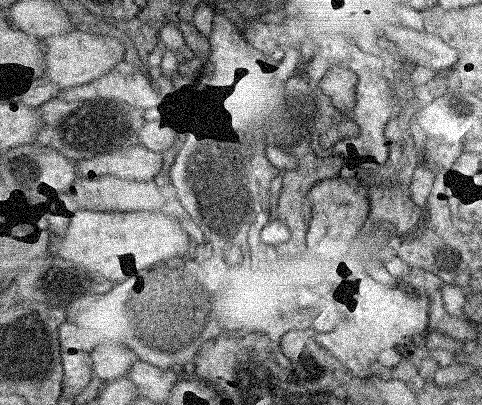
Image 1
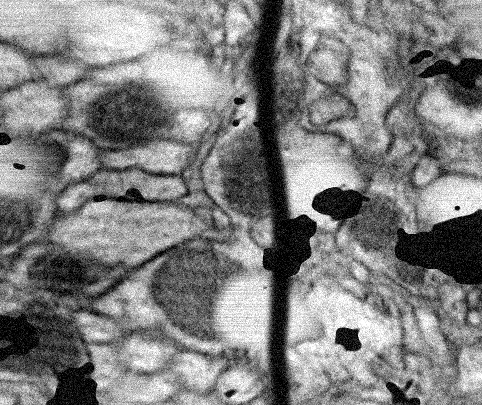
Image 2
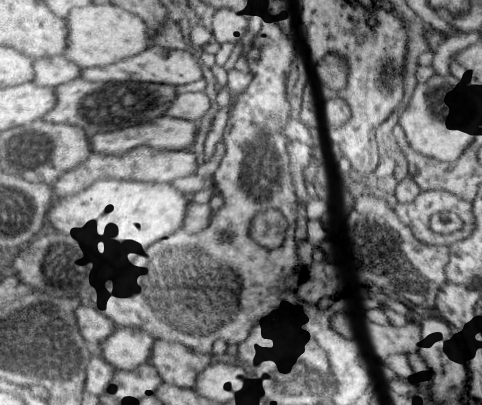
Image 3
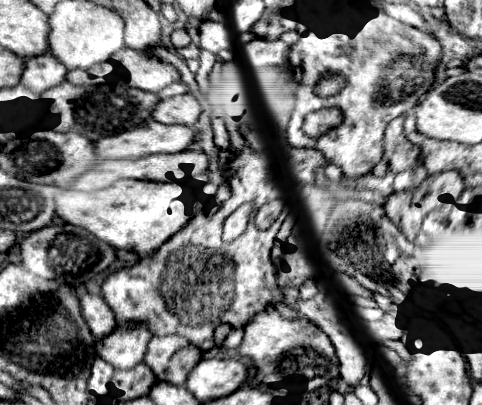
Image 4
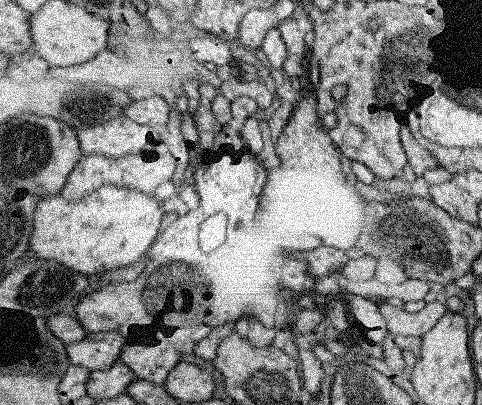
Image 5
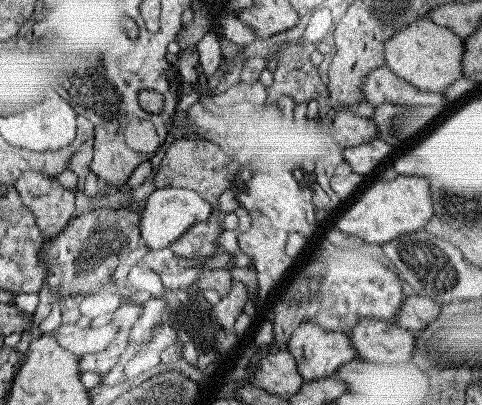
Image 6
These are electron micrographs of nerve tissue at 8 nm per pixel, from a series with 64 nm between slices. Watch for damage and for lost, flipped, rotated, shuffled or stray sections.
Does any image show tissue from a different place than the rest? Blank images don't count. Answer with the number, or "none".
none

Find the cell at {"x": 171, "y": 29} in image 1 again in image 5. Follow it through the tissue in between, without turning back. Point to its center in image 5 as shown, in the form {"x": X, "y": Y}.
{"x": 212, "y": 50}

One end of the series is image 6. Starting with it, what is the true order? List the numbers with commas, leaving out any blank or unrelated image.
6, 5, 4, 3, 2, 1

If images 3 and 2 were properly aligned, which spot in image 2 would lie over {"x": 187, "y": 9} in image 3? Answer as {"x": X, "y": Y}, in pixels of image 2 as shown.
{"x": 200, "y": 7}

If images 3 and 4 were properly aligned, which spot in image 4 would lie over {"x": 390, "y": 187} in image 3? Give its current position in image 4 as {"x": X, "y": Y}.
{"x": 393, "y": 177}

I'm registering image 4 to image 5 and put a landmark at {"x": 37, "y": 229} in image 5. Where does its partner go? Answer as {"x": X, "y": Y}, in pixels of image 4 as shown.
{"x": 55, "y": 206}

